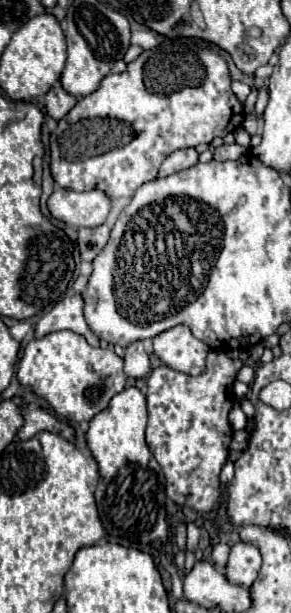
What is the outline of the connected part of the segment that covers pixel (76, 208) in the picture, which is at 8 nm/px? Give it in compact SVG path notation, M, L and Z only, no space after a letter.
M56 186L48 198L48 210L56 220L66 222L68 226L100 226L106 222L110 212L110 200L104 192L88 190L76 192Z

